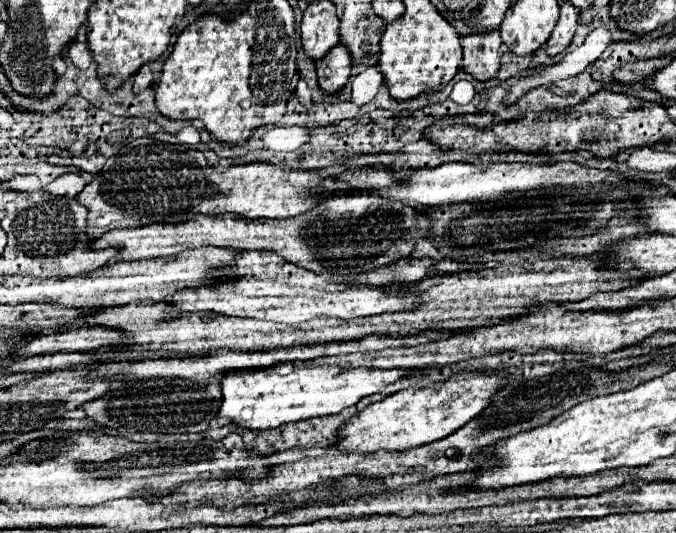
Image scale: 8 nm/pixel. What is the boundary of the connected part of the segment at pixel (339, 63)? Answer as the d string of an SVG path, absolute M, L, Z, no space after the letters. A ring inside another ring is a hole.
M338 44L336 48L330 50L330 54L326 54L326 58L322 58L318 64L316 64L316 70L318 70L318 86L324 94L338 94L348 78L350 78L350 70L352 70L352 58L350 58L350 52Z

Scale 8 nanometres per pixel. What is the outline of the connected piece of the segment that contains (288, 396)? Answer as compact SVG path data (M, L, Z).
M324 366L324 368L304 368L294 370L288 376L266 374L266 372L250 372L244 376L230 374L222 380L222 406L218 416L234 418L236 424L266 430L278 428L288 422L300 422L316 416L338 414L348 406L358 404L362 398L376 394L380 388L400 380L402 376L410 376L412 370L378 370L378 368L342 368L342 366Z

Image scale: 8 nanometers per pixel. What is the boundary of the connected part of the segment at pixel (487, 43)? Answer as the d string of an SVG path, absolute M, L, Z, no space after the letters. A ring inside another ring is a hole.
M494 30L490 34L472 34L460 40L464 50L462 70L472 74L476 80L486 82L498 74L500 68L500 32Z

